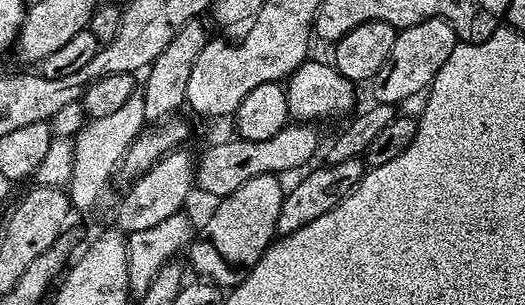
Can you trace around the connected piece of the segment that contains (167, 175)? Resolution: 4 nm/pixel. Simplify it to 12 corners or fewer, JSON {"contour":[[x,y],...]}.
{"contour":[[175,150],[118,204],[123,234],[181,213],[196,187],[193,155]]}

